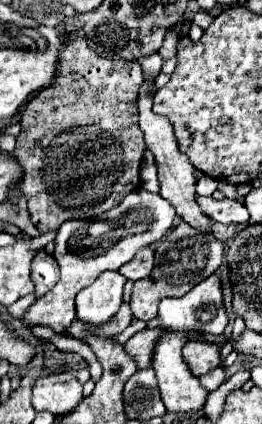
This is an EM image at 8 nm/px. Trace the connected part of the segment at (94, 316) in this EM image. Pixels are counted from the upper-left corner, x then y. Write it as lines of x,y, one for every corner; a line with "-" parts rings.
102,272
90,286
76,296
78,320
90,324
108,322
122,304
122,288
126,278
120,272

